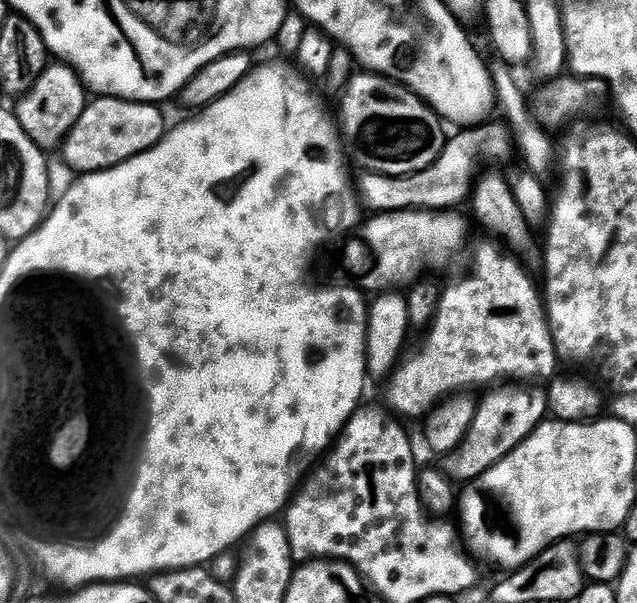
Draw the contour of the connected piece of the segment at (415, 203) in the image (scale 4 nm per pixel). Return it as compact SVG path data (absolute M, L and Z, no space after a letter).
M464 128L444 143L438 160L422 172L390 176L389 174L361 173L358 178L358 194L363 205L372 212L389 214L395 210L450 210L460 208L469 201L477 181L476 161L484 162L495 154L504 154L510 146L510 134L507 129L496 130L493 134L476 134L475 129Z

